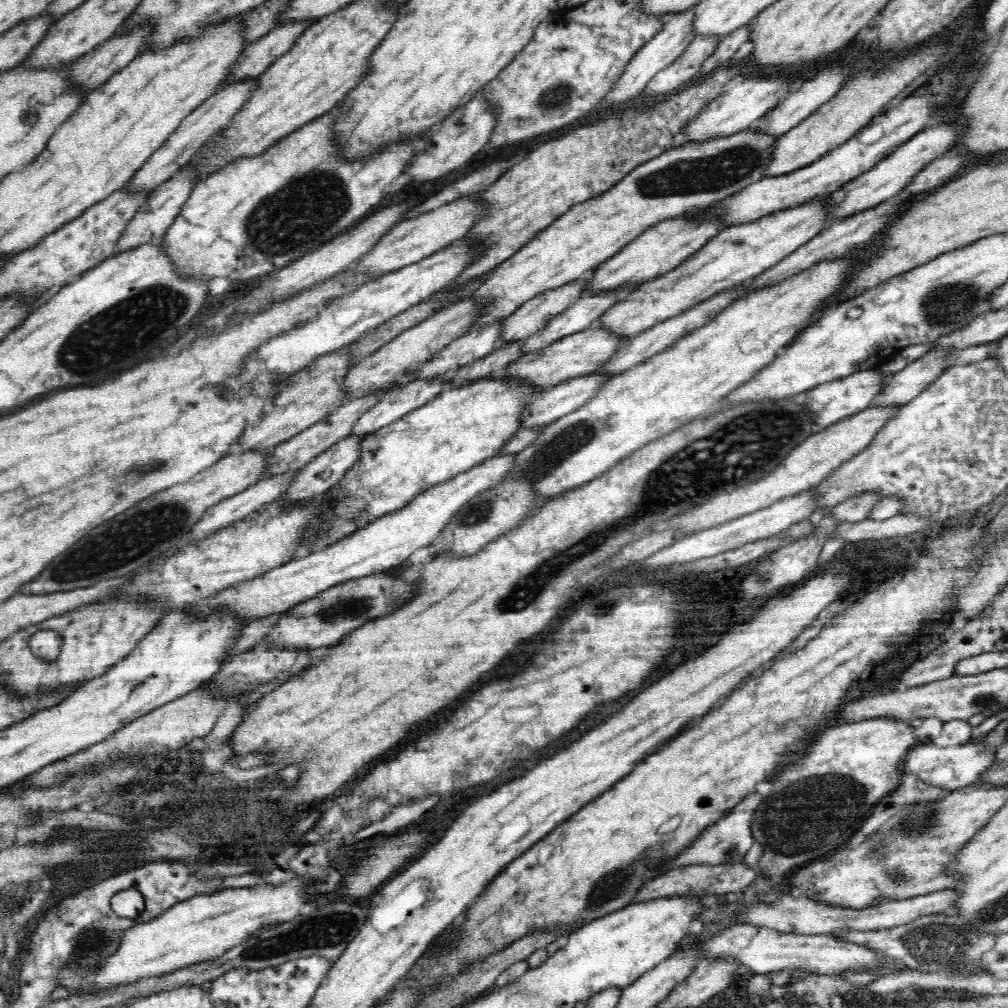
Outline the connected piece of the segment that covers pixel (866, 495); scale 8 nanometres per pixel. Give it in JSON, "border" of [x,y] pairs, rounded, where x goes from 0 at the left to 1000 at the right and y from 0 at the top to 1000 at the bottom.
{"border":[[[865,487],[848,490],[825,504],[825,513],[833,519],[855,518],[861,515],[867,500],[873,495],[873,491]]]}

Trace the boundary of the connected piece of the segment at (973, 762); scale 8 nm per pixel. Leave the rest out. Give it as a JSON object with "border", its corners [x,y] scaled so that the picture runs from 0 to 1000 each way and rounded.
{"border":[[[975,732],[962,734],[959,738],[939,742],[928,740],[923,736],[911,738],[896,755],[894,768],[909,768],[913,774],[925,780],[943,785],[963,780],[980,764],[980,760],[984,760],[988,749],[986,744],[981,744],[973,738],[974,734]]]}

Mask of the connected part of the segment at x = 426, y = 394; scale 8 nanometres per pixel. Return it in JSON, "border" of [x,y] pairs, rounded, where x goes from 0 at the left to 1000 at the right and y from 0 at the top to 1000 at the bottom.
{"border":[[[444,369],[438,373],[411,376],[395,384],[391,383],[377,395],[375,401],[359,411],[355,419],[351,421],[347,432],[361,435],[363,431],[377,427],[417,402],[423,401],[437,391],[437,388],[442,386],[448,371],[449,369]]]}

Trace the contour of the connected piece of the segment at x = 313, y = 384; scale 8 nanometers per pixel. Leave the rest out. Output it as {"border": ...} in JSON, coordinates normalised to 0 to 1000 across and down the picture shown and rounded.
{"border":[[[347,342],[321,351],[321,353],[313,355],[312,359],[313,359],[313,363],[304,363],[302,367],[285,378],[288,379],[286,387],[282,387],[276,393],[276,399],[270,403],[270,407],[266,407],[266,411],[262,411],[262,415],[258,415],[258,419],[254,423],[248,423],[242,427],[242,431],[238,431],[230,447],[264,446],[270,448],[278,439],[307,426],[317,416],[323,415],[325,410],[333,407],[333,404],[342,400],[341,375],[351,363],[351,360],[347,360]]]}

